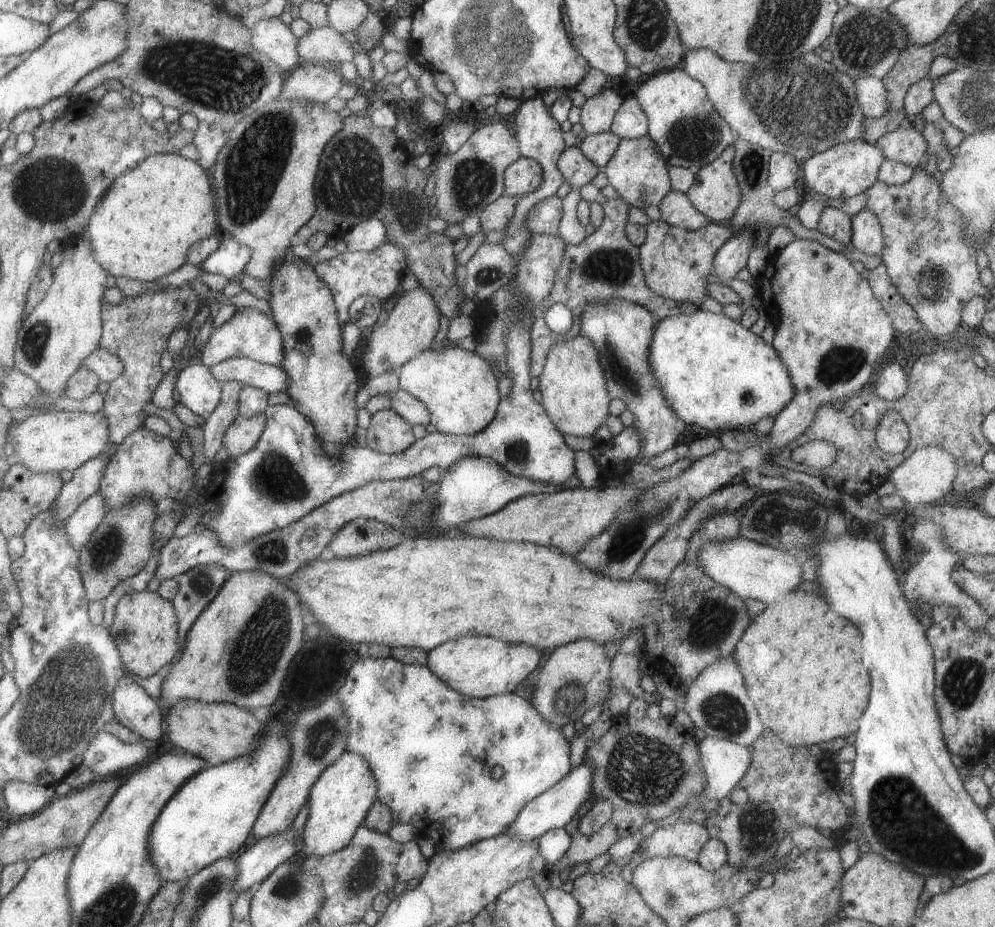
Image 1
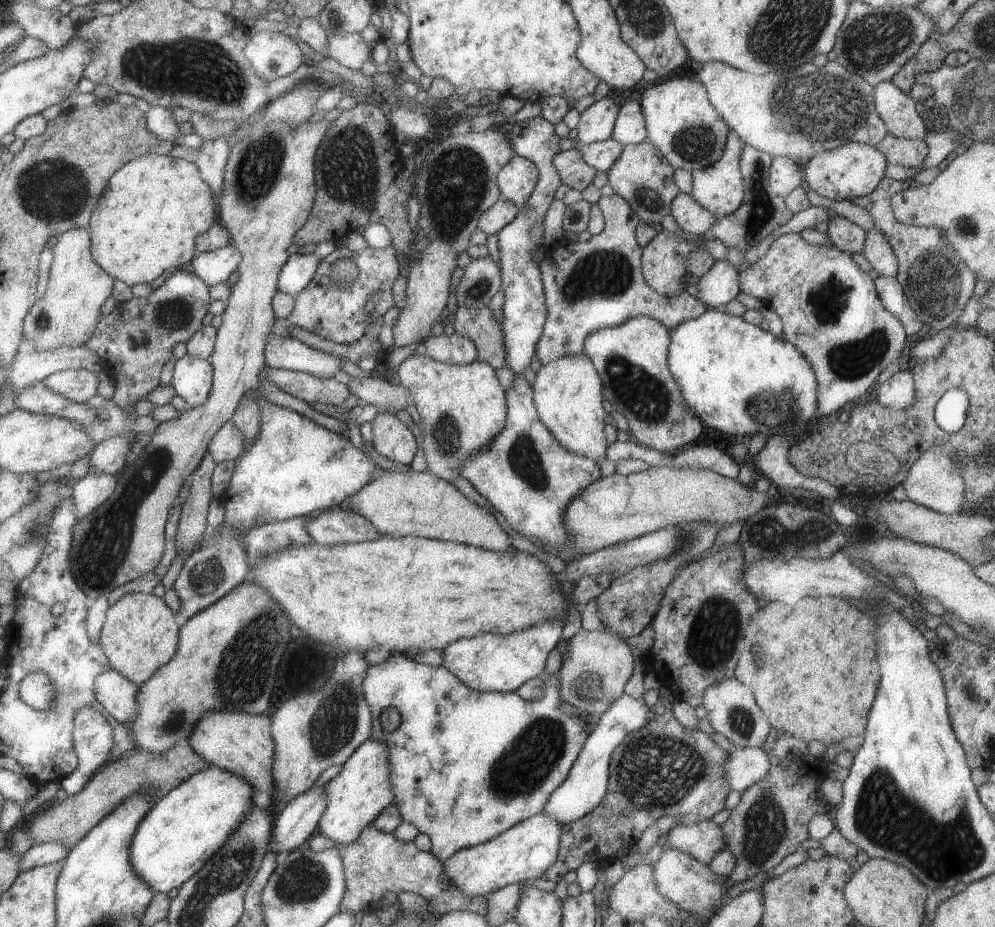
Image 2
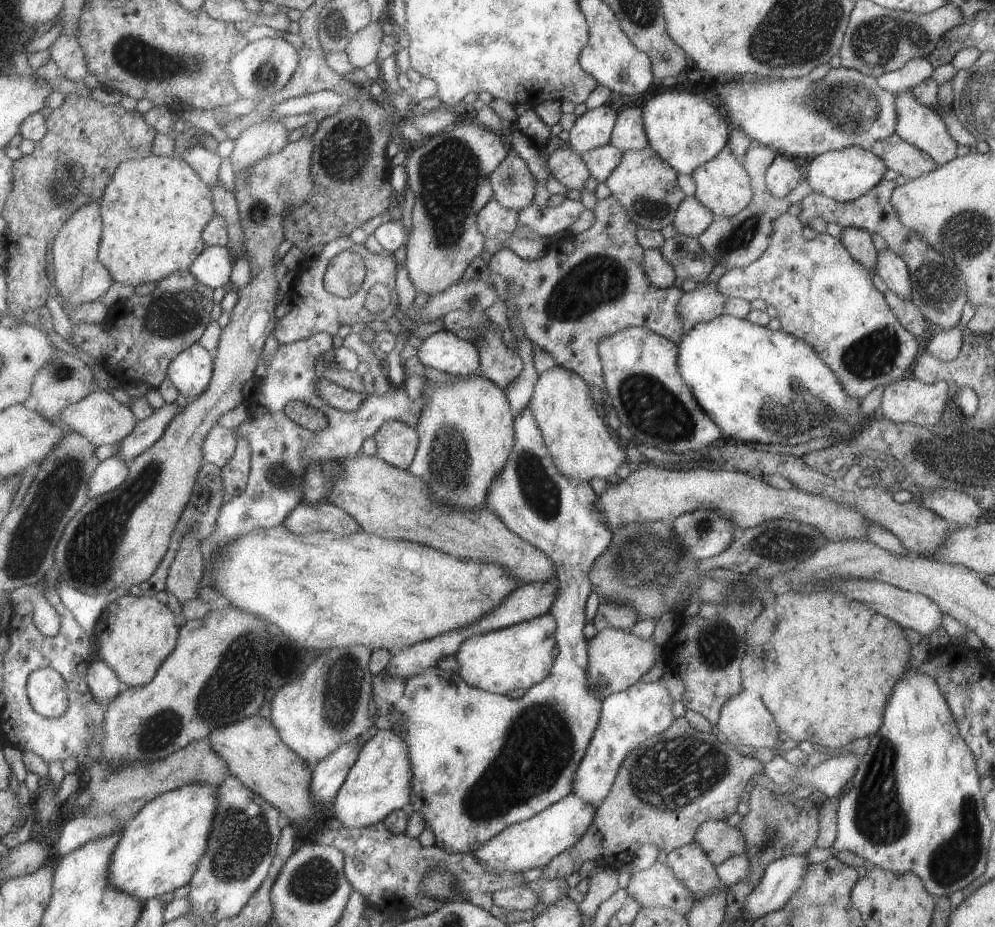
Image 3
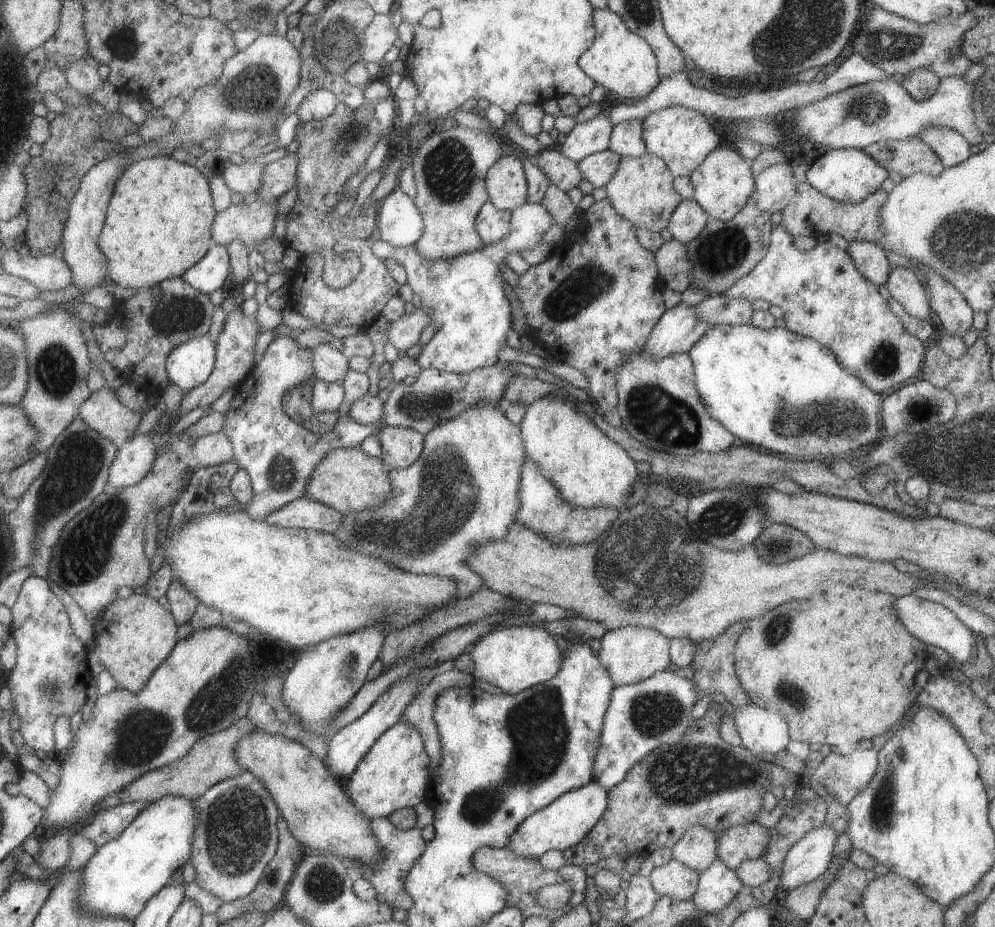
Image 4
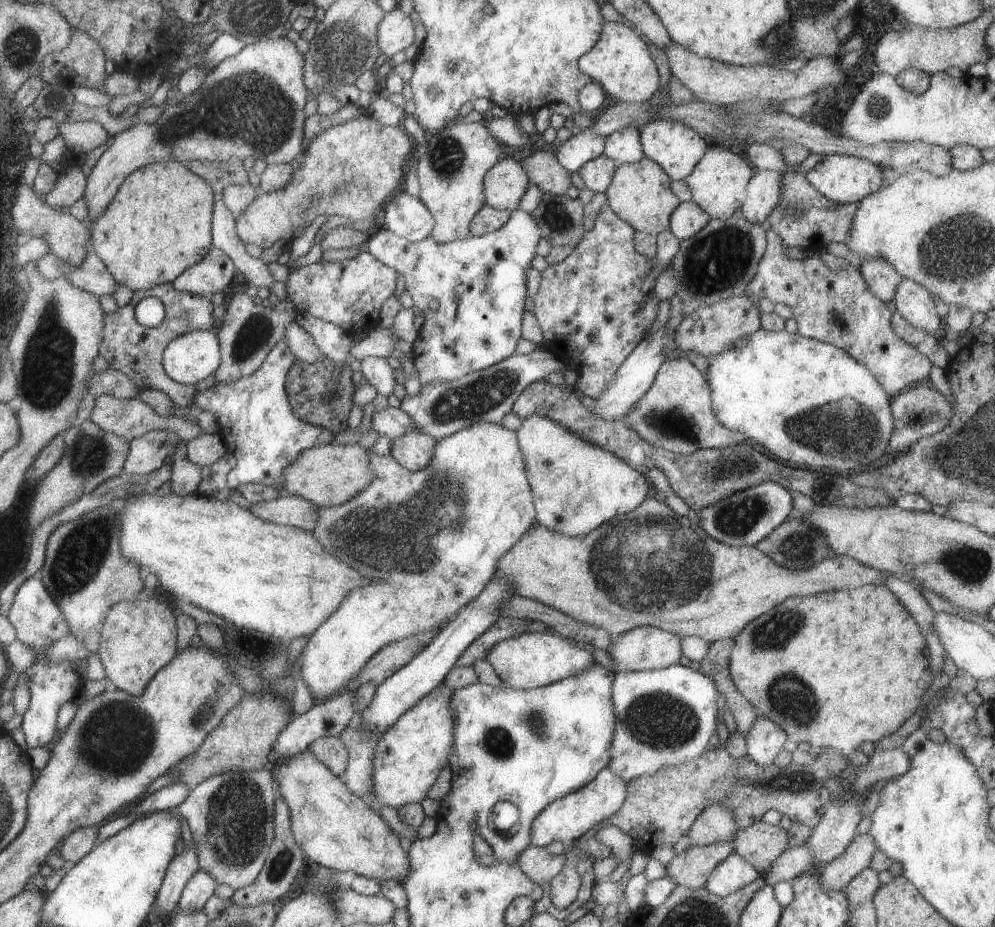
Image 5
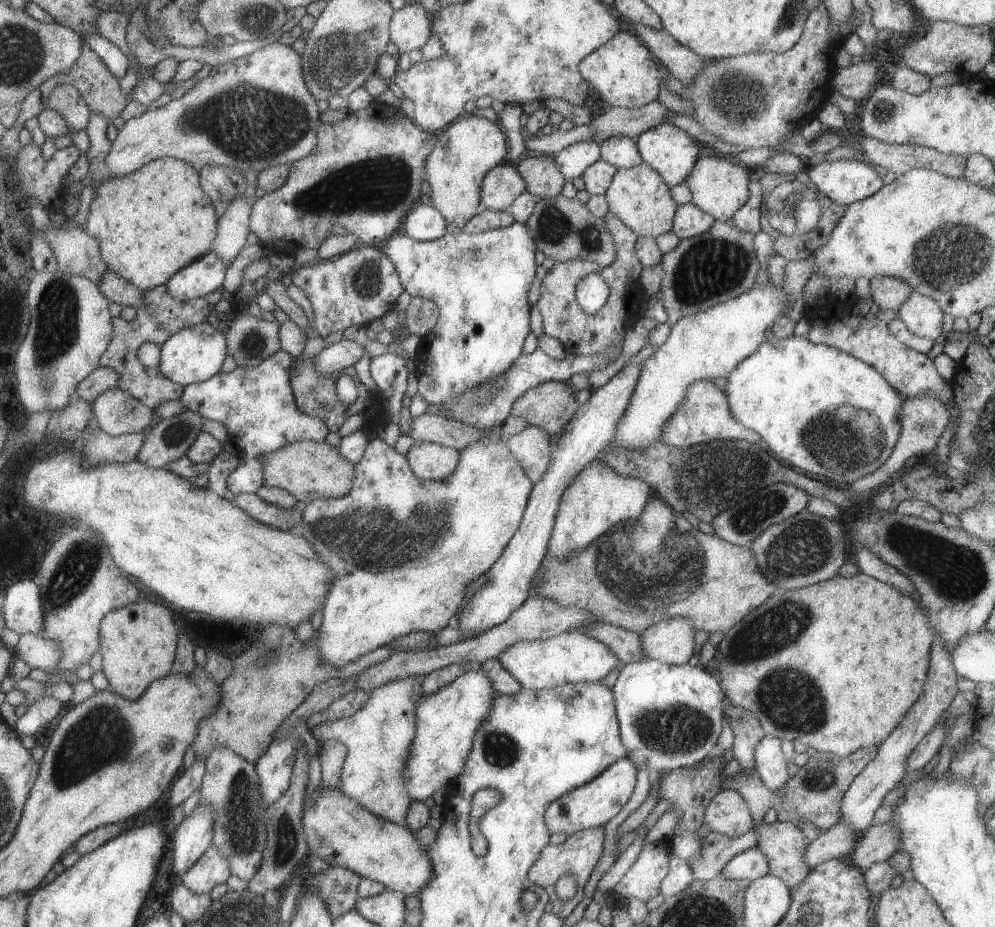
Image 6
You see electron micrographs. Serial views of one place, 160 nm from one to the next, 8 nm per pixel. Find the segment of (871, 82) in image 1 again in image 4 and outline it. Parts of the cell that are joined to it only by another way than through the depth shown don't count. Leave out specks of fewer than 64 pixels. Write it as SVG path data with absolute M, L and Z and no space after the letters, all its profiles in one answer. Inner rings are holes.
M928 126L915 134L915 137L931 148L945 168L955 166L971 155L969 153L970 145L964 136L947 127Z

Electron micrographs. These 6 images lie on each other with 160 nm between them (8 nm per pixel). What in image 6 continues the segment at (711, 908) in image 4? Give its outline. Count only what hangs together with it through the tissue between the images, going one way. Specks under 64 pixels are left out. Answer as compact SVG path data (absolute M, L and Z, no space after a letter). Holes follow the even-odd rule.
M751 847L730 858L720 873L724 879L752 881L768 874L768 864L763 853Z

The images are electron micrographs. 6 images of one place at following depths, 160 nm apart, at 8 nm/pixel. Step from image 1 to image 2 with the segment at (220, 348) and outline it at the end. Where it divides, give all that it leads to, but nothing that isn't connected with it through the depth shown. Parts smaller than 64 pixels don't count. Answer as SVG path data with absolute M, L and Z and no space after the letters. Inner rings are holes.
M273 333L267 336L263 357L265 366L303 372L321 379L329 379L342 371L341 358Z

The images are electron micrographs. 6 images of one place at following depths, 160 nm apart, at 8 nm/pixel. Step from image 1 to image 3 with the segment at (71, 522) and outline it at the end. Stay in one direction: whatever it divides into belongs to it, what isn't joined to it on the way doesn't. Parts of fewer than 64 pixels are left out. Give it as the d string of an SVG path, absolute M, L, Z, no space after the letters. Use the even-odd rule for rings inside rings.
M111 456L98 462L87 481L87 499L110 493L125 482L129 474L129 464L123 464L117 456Z

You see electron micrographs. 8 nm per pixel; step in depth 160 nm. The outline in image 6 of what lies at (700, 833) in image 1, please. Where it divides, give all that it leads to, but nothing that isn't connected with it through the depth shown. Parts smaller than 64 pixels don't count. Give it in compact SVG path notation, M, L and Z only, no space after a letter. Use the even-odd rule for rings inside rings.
M775 821L766 825L764 822L754 828L756 834L757 850L760 850L768 864L768 874L773 875L788 889L798 885L799 882L806 877L806 874L811 870L803 864L802 856L805 847L809 844L804 834L793 823L783 823Z

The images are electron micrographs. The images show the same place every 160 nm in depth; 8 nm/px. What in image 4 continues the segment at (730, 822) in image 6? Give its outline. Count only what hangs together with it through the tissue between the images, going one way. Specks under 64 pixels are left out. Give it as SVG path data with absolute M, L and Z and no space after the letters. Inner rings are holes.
M689 827L670 848L671 859L696 873L704 871L717 858L716 836L716 833L705 827Z

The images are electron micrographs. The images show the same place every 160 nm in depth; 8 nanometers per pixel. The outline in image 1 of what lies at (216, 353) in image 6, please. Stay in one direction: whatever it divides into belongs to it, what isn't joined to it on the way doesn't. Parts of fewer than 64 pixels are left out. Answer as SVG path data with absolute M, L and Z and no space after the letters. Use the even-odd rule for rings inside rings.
M192 364L180 369L175 381L180 404L192 414L205 417L209 415L221 398L221 383L209 373L209 368Z

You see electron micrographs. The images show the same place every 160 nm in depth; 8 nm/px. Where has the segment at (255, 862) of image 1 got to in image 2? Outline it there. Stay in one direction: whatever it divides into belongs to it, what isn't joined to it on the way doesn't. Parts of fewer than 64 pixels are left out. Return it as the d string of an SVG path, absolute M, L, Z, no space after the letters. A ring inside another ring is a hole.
M325 784L318 788L309 786L305 792L291 798L273 822L271 850L279 854L302 847L315 833L325 806Z

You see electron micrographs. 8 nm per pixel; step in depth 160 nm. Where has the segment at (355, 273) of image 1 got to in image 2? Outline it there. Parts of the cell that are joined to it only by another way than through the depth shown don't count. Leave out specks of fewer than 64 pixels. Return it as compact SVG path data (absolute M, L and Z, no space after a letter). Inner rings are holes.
M337 244L333 252L325 258L316 262L314 276L307 282L307 286L294 296L295 304L291 314L285 318L275 319L273 322L272 333L281 338L291 338L287 331L288 327L295 325L301 330L313 332L316 336L321 336L338 344L351 344L363 336L363 332L369 324L369 320L382 317L387 310L394 306L391 286L398 275L398 263L395 258L395 248L387 246L383 250L373 249L367 246L361 250L349 251L347 248ZM341 258L349 258L357 266L357 276L354 284L347 284L343 292L335 284L335 280L329 276L333 270L333 262ZM375 290L379 291L379 298L375 302L375 308L369 312L369 316L363 310L365 302Z

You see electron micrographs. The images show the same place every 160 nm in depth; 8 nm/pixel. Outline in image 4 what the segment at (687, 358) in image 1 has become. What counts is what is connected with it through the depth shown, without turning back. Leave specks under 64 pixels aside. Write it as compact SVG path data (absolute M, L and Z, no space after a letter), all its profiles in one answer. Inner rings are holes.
M750 322L746 325L713 325L709 327L696 340L686 352L691 359L693 367L694 383L704 402L711 418L719 421L719 424L736 436L742 442L757 446L758 449L764 448L773 454L783 454L783 458L805 459L807 462L826 463L831 459L847 458L847 455L858 453L865 447L875 444L884 436L882 428L882 397L865 386L855 375L848 373L836 360L835 355L827 347L821 346L816 340L800 334L791 332L785 327L771 327L767 330L753 326Z

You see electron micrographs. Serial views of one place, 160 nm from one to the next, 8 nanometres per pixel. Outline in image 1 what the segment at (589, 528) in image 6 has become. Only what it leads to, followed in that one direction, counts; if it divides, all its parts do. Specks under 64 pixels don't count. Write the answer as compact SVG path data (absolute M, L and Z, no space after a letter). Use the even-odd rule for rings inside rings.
M579 333L571 340L551 346L538 378L541 406L556 430L567 436L592 438L594 432L606 420L610 399L603 370L599 366L591 342Z

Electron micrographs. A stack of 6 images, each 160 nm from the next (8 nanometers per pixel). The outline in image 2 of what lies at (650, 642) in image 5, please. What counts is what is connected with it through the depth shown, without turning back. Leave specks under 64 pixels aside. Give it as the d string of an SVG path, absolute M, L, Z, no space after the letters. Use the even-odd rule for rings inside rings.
M582 629L567 640L567 646L567 656L561 654L561 666L557 670L563 703L581 710L581 714L601 715L613 700L621 696L623 686L633 674L635 662L630 648L617 634L607 634L604 630L587 632Z

